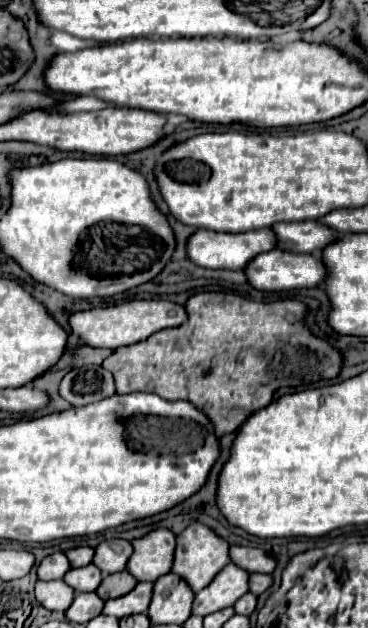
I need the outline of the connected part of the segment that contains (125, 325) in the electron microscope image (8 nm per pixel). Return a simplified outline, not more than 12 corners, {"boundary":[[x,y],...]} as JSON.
{"boundary":[[170,300],[70,316],[74,336],[110,350],[186,322]]}

